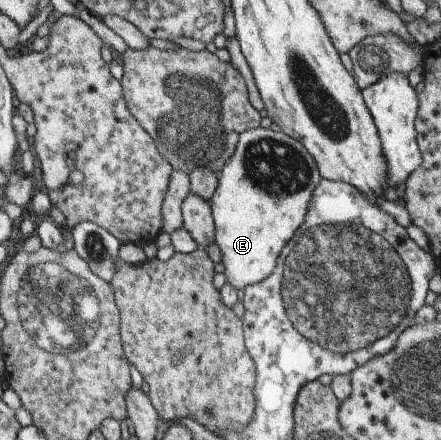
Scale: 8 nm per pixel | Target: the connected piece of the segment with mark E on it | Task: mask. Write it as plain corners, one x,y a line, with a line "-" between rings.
261,126
238,136
232,157
218,175
216,191
209,201
215,227
214,243
221,251
226,284
238,291
266,279
275,270
281,251
303,224
311,195
322,178
313,157
297,139

